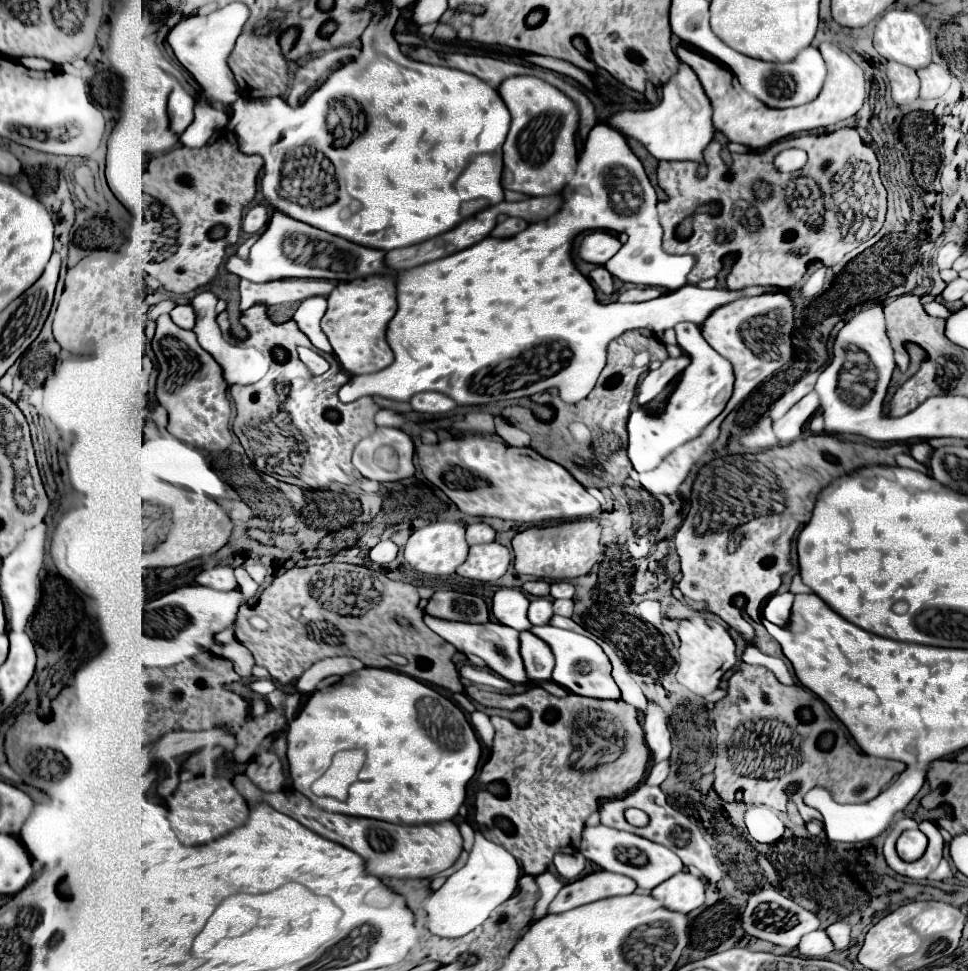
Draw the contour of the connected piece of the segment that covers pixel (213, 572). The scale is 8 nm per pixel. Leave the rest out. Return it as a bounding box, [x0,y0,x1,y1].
[195,567,237,591]

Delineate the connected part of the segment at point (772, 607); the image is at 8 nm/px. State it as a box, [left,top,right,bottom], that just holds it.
[763,593,793,627]

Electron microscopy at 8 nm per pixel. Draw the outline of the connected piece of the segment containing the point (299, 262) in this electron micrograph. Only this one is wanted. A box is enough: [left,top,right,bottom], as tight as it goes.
[227,125,779,405]

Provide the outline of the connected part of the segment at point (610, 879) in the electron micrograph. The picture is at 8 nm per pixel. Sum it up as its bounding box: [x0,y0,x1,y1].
[547,871,637,913]

